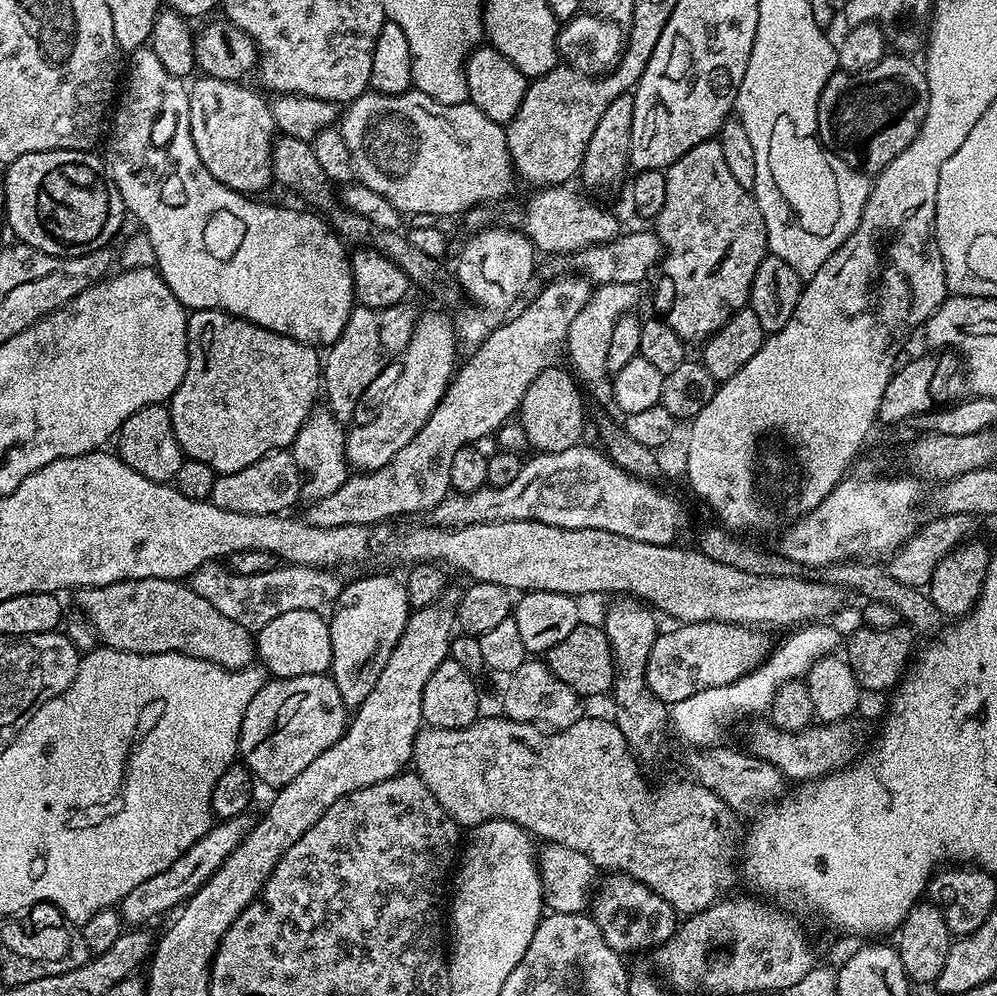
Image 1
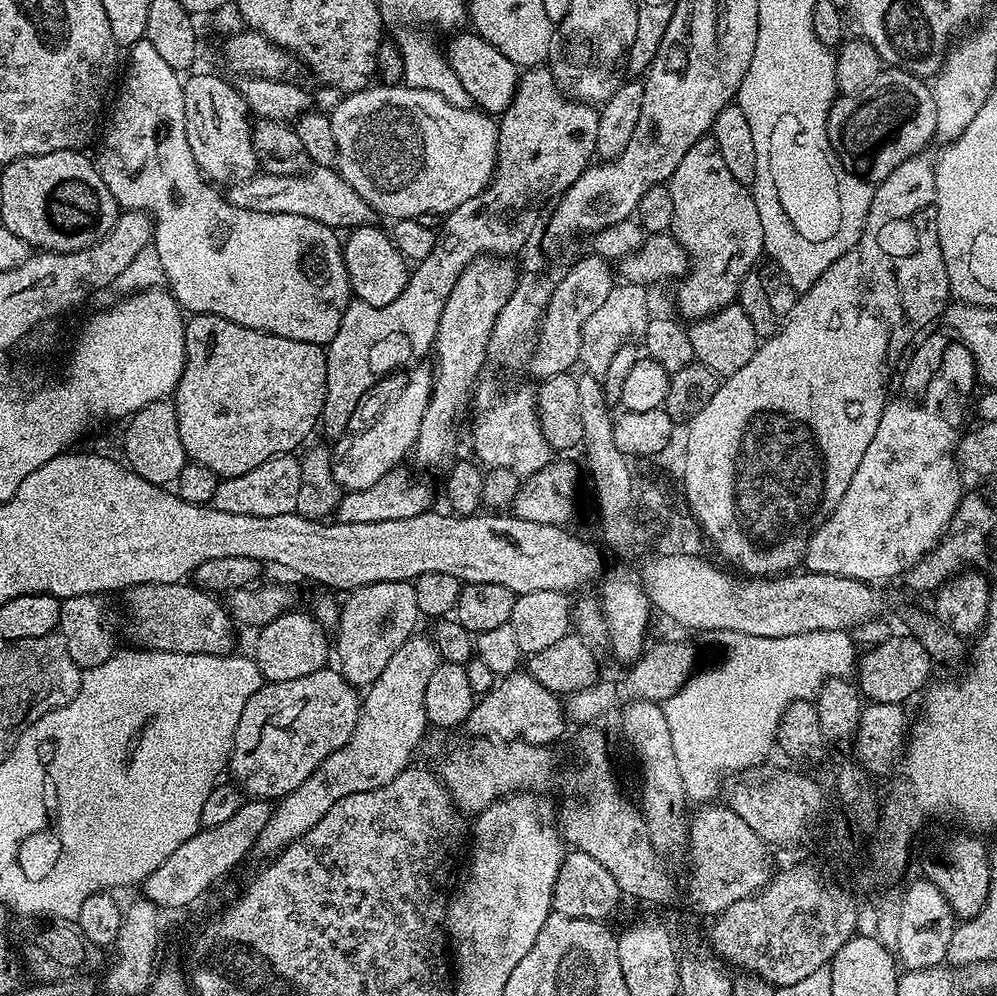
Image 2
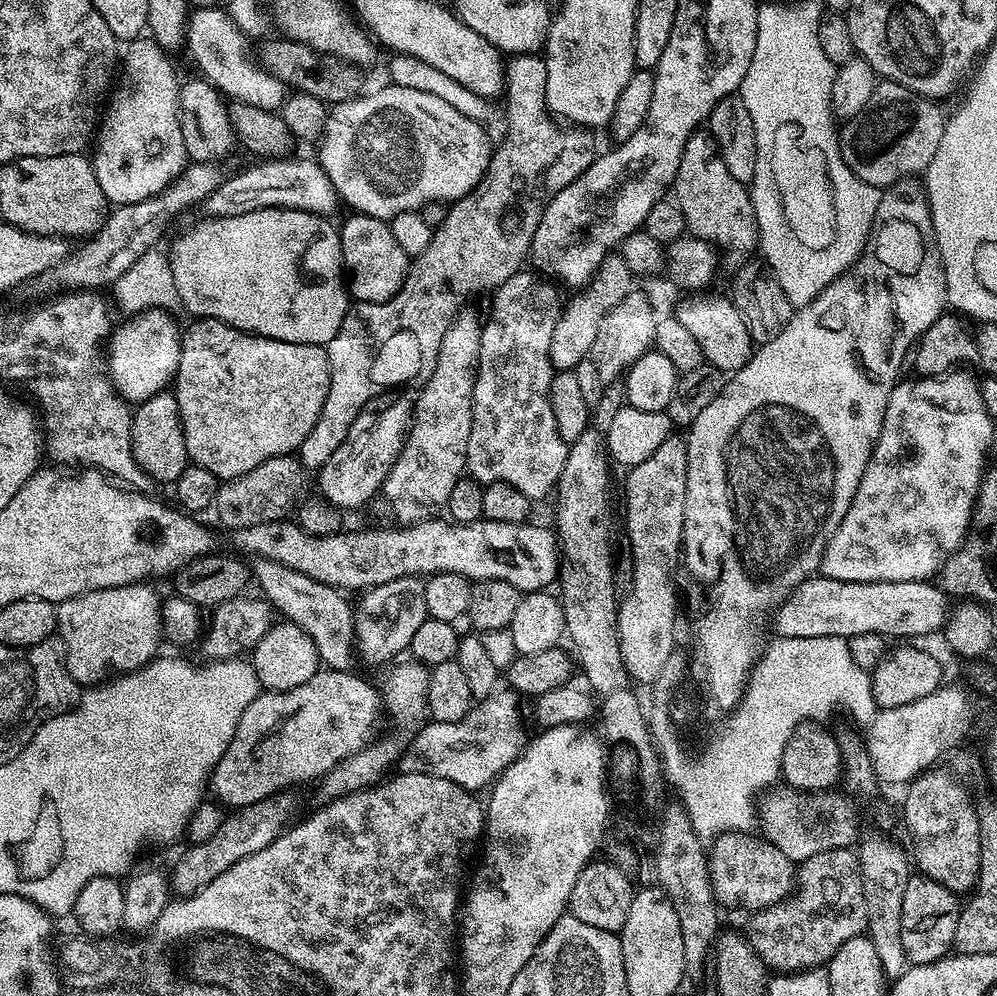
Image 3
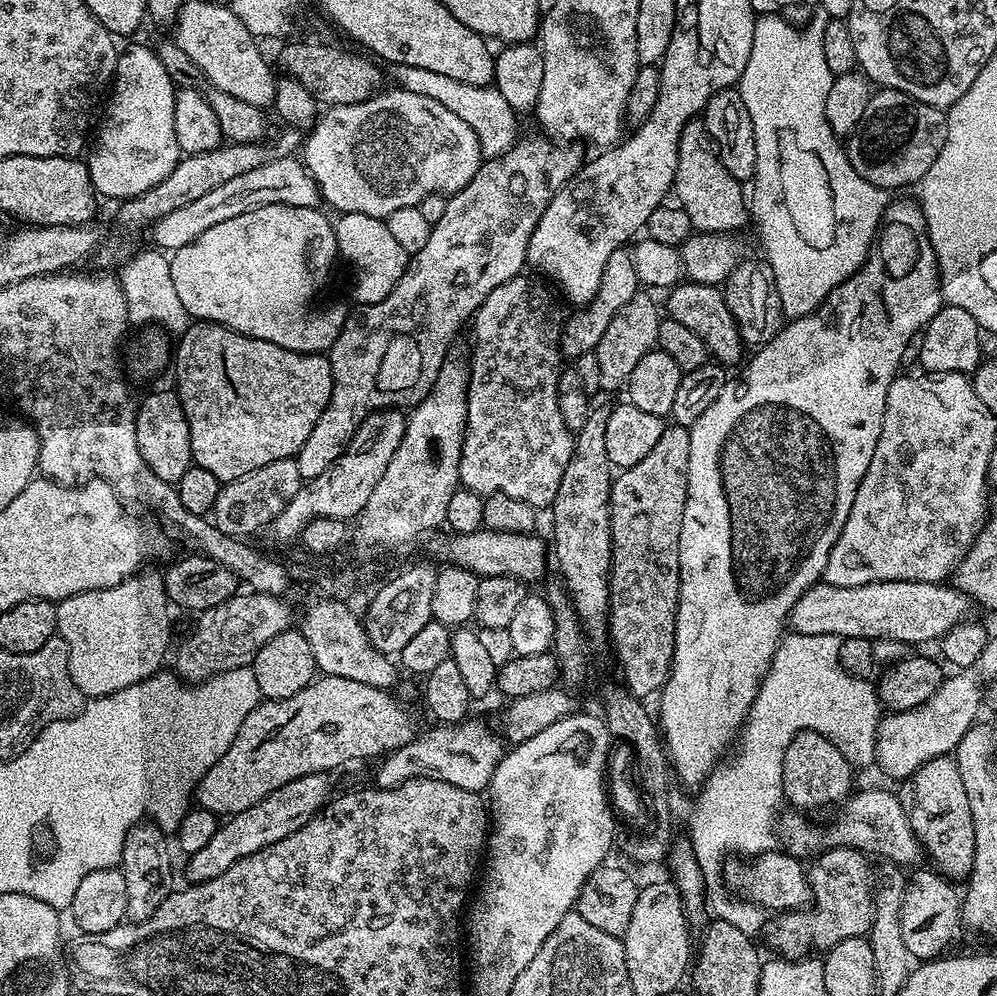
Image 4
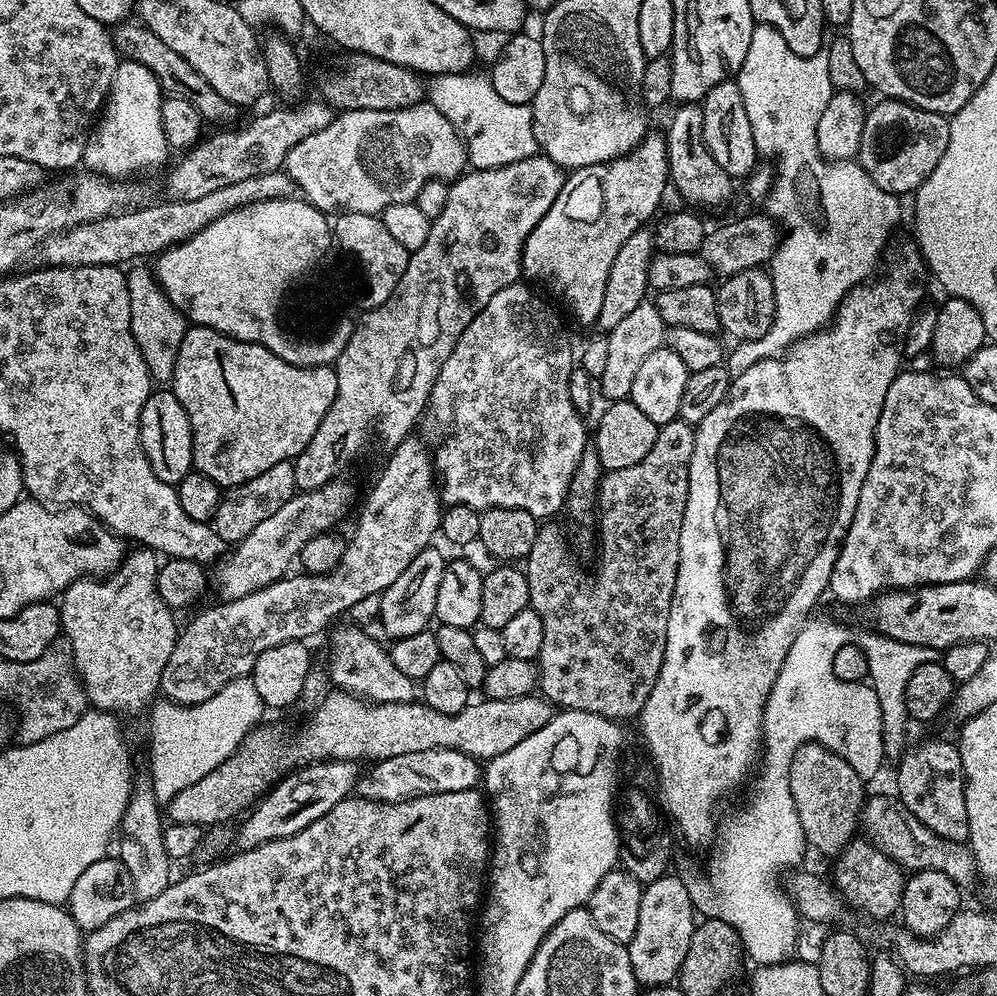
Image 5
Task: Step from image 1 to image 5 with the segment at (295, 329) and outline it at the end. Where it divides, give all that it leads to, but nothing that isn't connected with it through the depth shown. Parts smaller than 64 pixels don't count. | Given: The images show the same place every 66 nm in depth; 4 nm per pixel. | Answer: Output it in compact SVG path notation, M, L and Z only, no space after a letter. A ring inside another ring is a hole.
M121 59L114 70L108 99L104 101L98 123L88 136L83 167L100 176L132 176L151 164L160 164L170 155L162 130L162 106L166 99L158 78L136 60ZM303 198L266 200L234 210L210 222L190 239L159 253L154 260L154 271L160 287L164 289L172 305L179 308L193 325L213 328L235 340L266 346L271 352L278 354L278 358L294 366L332 366L342 350L346 350L346 342L352 333L350 330L336 332L332 340L319 346L294 346L284 340L284 336L280 336L280 328L276 328L276 300L280 300L280 288L284 288L284 284L288 284L290 277L296 276L300 268L308 268L308 264L312 264L312 260L316 260L320 252L324 252L324 244L328 244L328 232L324 232L324 220L316 216L314 205Z

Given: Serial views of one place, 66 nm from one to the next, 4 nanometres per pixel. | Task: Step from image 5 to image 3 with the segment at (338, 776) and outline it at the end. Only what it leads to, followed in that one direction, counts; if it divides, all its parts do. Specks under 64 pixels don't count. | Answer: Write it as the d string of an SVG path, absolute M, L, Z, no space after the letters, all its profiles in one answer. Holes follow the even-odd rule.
M275 792L273 796L262 798L250 806L229 811L222 826L218 826L218 831L211 838L185 847L180 861L172 868L172 876L170 872L171 891L180 898L193 896L195 892L201 892L207 884L214 882L218 874L230 870L234 862L242 862L242 858L258 854L258 850L266 850L266 846L280 837L280 833L285 831L286 825L293 819L290 797L288 792Z

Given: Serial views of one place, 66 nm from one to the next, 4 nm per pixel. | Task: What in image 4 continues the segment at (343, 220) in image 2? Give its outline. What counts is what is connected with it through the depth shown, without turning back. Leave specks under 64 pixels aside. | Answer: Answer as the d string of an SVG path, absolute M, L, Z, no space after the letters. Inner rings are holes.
M273 158L262 166L257 166L255 170L238 174L238 178L230 178L230 182L222 182L222 186L210 190L210 194L190 202L190 206L181 206L178 210L166 214L166 218L158 218L158 222L150 229L150 235L157 249L175 250L192 242L198 234L204 234L210 226L218 226L218 222L238 218L238 214L250 214L250 210L258 210L271 204L315 208L321 200L316 180L299 159Z

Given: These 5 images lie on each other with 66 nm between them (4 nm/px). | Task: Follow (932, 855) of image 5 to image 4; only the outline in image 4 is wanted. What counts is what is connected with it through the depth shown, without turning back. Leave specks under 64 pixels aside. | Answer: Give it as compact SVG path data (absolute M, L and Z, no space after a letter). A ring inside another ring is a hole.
M884 788L858 792L839 809L841 812L836 816L836 824L830 825L829 828L819 828L818 825L811 824L804 817L807 815L799 811L789 810L788 813L785 811L778 820L778 840L783 851L790 856L805 858L804 856L819 854L825 848L858 848L865 854L878 852L884 856L882 858L901 866L918 863L920 856L922 860L920 839L910 826L910 818L900 804L899 795L895 791L887 792Z

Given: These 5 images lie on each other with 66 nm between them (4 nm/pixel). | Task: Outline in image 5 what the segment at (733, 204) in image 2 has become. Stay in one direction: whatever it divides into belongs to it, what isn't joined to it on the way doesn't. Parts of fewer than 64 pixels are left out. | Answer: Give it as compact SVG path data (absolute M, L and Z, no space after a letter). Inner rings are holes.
M684 102L679 105L680 108L668 120L668 128L664 132L664 141L668 147L668 175L670 177L671 187L680 191L680 196L684 200L689 200L697 209L700 208L716 208L719 204L724 204L732 196L733 177L726 174L726 170L722 170L722 166L718 166L718 162L714 162L714 154L710 154L710 150L704 141L704 131L702 130L702 118L704 117L704 109L699 103Z

